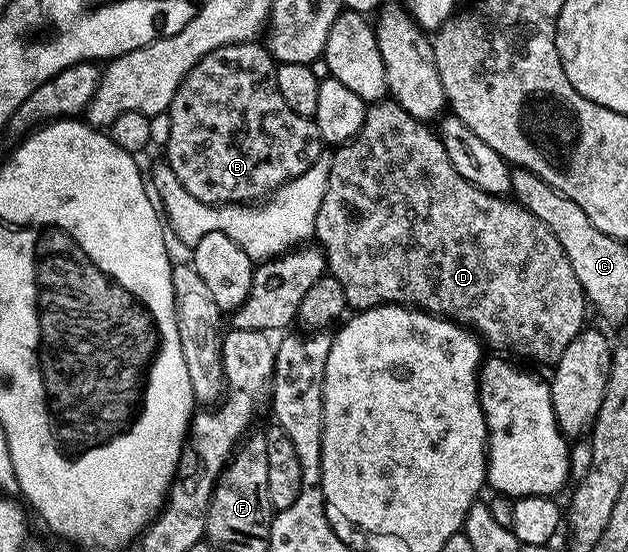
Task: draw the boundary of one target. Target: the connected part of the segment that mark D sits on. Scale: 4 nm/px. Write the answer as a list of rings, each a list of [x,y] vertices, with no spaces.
[[[386,99],[370,104],[365,110],[363,127],[350,141],[336,146],[332,154],[331,175],[327,183],[327,191],[323,195],[323,203],[319,207],[319,215],[315,219],[315,237],[319,242],[319,248],[325,252],[325,264],[328,272],[343,287],[346,306],[350,310],[360,311],[374,309],[377,305],[403,305],[416,307],[424,312],[432,313],[439,317],[447,317],[450,321],[456,321],[458,325],[468,327],[486,346],[494,345],[494,350],[510,349],[521,357],[530,357],[533,361],[556,362],[561,352],[581,333],[585,321],[585,309],[587,302],[585,292],[575,279],[575,270],[571,267],[571,259],[559,247],[559,239],[551,235],[551,227],[543,223],[531,211],[518,205],[516,200],[506,199],[496,193],[488,193],[463,179],[455,167],[451,167],[451,159],[447,159],[447,151],[443,147],[440,136],[433,133],[428,124],[407,115],[403,107],[399,107],[396,101]]]

